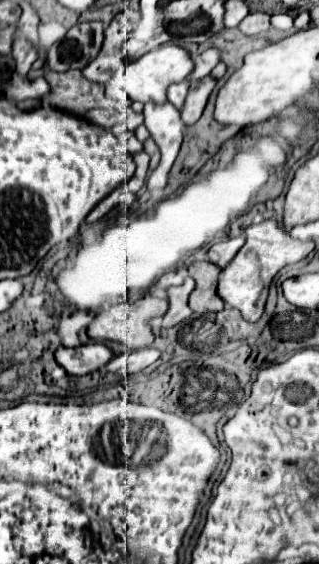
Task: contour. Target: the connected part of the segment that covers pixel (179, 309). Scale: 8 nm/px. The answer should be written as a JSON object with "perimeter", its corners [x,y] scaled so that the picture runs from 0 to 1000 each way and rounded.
{"perimeter":[[[596,491],[571,505],[527,512],[533,548],[508,566],[508,580],[545,580],[602,559],[602,548],[589,544],[589,523],[602,520],[602,512],[608,512],[608,495]]]}

